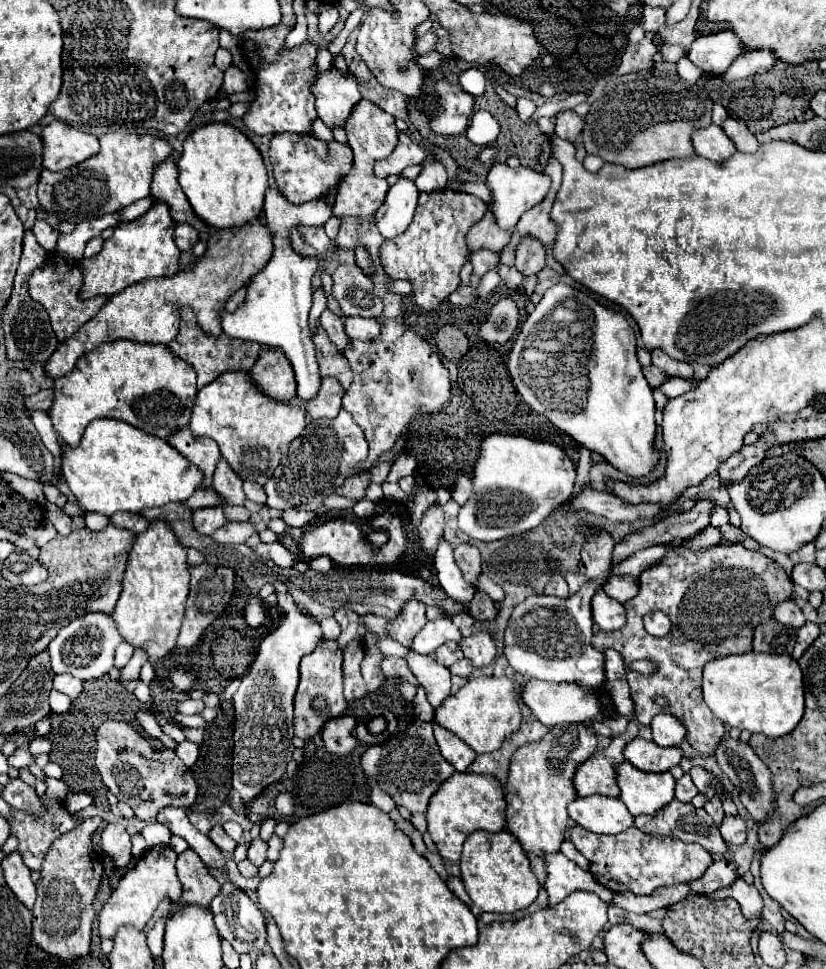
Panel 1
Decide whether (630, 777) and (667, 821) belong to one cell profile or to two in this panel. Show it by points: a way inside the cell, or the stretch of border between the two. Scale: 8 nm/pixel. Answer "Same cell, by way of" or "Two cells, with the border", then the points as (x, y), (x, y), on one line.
Two cells, with the border (635, 819), (641, 815), (646, 815), (650, 818), (654, 818), (655, 815), (659, 815), (659, 813), (663, 811), (665, 807), (668, 807), (675, 799)

